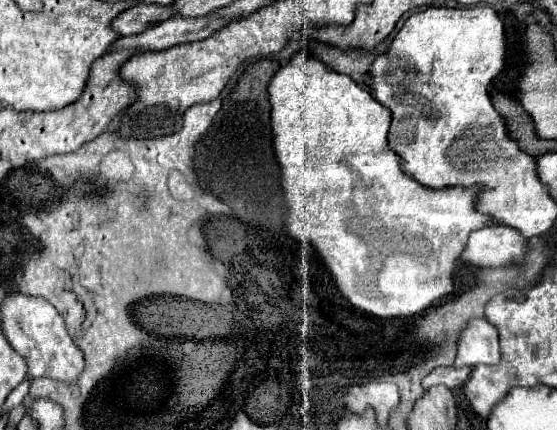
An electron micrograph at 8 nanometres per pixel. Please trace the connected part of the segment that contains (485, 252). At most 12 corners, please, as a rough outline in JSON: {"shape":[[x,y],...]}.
{"shape":[[507,225],[473,231],[461,261],[505,267],[527,241]]}

